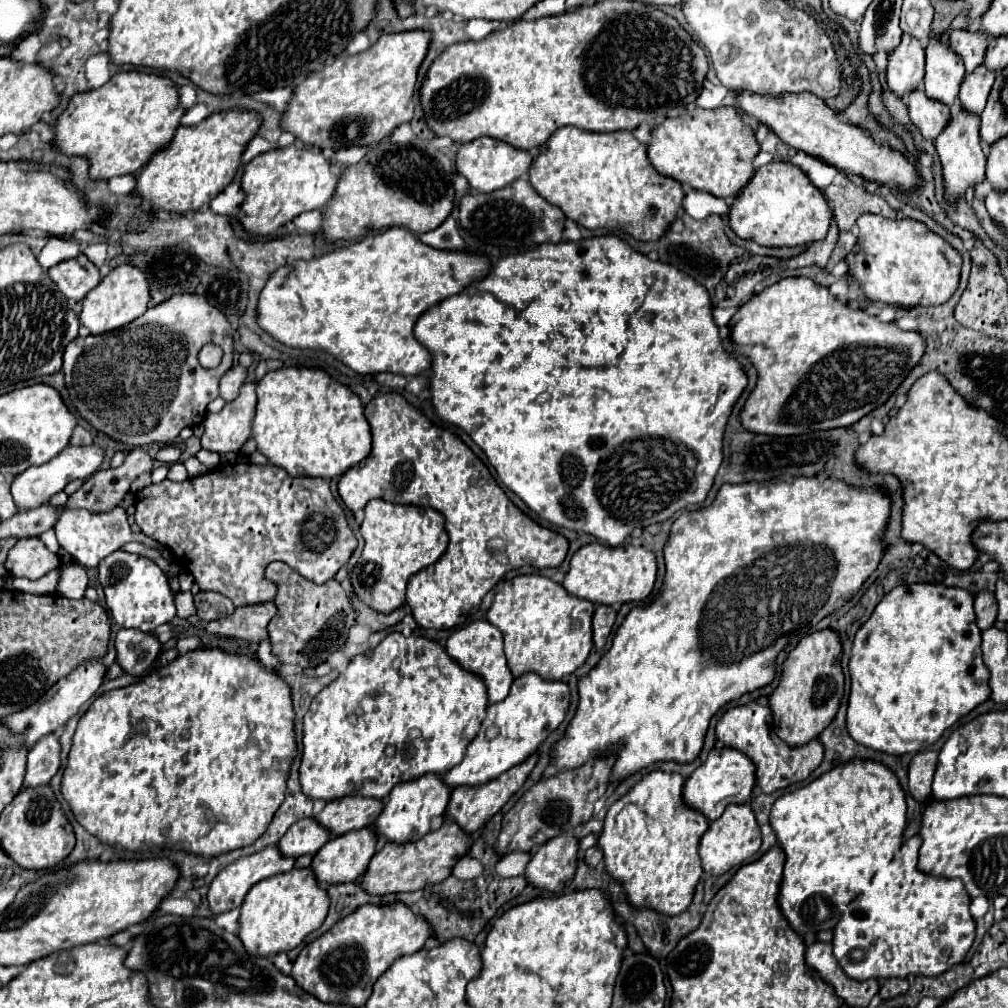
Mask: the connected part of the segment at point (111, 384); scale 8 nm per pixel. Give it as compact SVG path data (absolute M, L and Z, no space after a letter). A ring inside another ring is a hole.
M174 294L162 304L150 306L144 316L136 318L124 328L76 338L64 350L62 372L66 378L66 388L78 414L100 434L110 436L126 446L146 446L146 444L168 444L172 442L184 426L198 426L206 416L206 406L218 396L218 382L222 374L232 366L232 326L226 316L206 302L198 294ZM204 344L218 344L224 350L218 368L206 370L198 364L198 350Z

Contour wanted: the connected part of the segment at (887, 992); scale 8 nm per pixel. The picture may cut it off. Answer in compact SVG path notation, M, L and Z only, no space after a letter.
M892 978L892 980L886 980L886 982L880 986L878 996L880 996L882 1000L890 1000L890 998L896 998L896 996L904 994L906 990L908 990L908 982L906 982L906 980L896 980L896 978Z

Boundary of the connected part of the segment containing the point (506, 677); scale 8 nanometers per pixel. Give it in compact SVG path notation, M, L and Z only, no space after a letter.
M476 620L460 630L456 630L448 640L446 640L446 654L456 660L464 670L478 674L484 684L486 684L486 692L488 692L488 702L500 702L506 698L510 684L512 684L512 674L508 670L506 664L506 656L502 650L502 634L498 632L496 626L490 626L486 620Z

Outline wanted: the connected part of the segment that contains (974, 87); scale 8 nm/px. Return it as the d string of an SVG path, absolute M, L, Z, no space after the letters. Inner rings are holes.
M984 66L974 70L972 74L966 74L962 82L962 90L960 90L962 110L974 116L980 116L988 102L992 84L994 84L994 74L990 74Z

